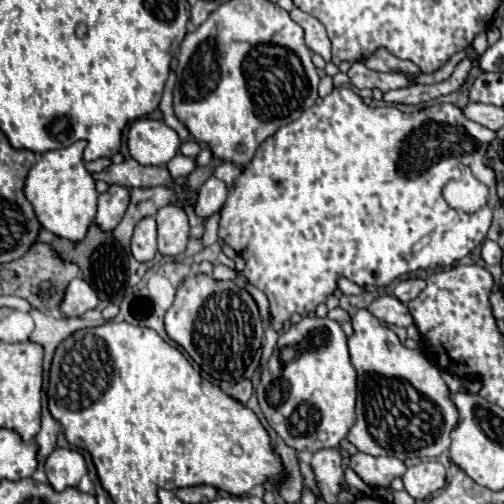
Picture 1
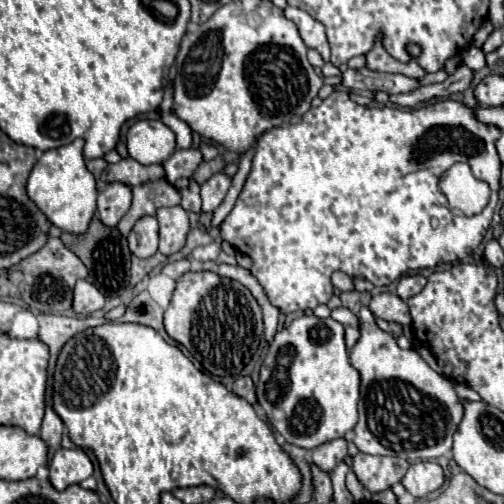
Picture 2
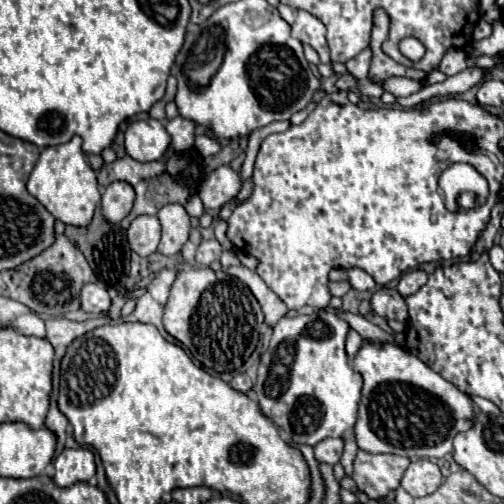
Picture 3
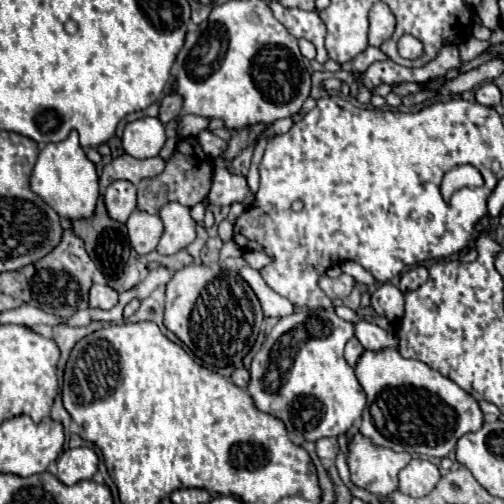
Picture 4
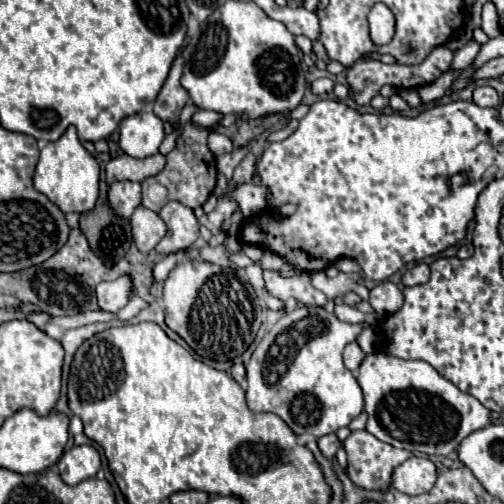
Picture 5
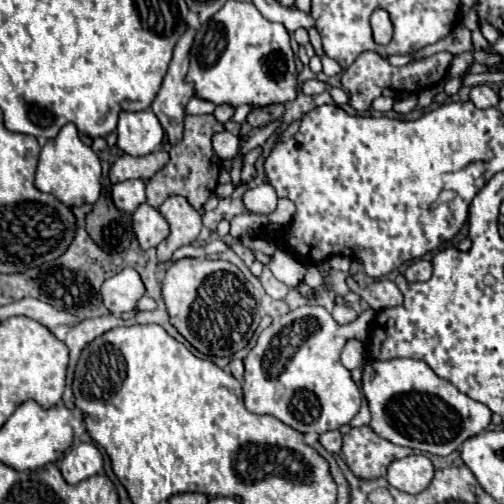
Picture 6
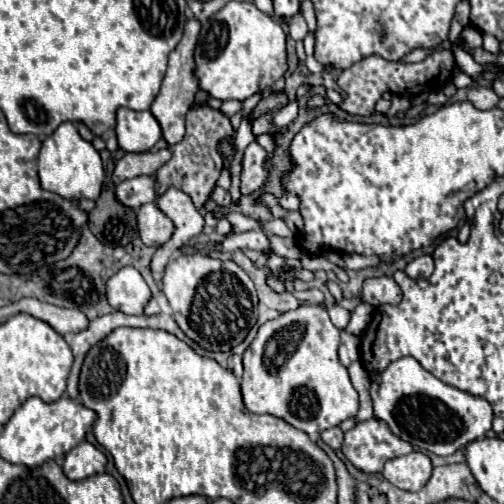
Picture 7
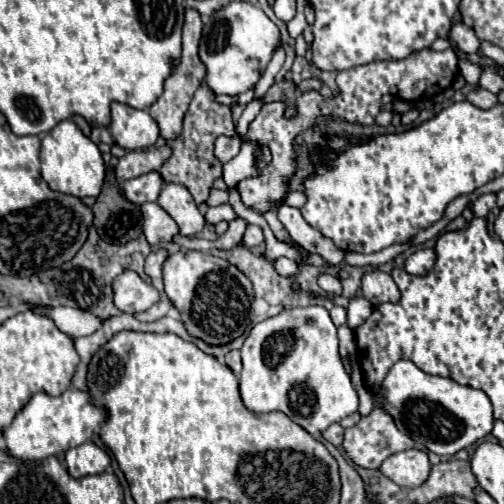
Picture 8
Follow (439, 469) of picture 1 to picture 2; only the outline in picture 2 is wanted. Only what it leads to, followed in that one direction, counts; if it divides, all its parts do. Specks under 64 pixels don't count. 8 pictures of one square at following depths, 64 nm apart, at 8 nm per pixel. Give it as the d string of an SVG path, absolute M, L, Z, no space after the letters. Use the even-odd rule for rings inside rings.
M422 460L408 468L406 476L402 478L402 486L414 496L414 498L426 498L434 490L438 490L444 484L444 472L438 462Z

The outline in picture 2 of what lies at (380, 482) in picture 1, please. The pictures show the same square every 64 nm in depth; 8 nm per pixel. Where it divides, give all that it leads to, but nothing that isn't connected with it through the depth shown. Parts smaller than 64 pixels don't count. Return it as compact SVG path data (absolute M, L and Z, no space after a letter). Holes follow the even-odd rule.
M358 452L352 462L352 472L366 490L378 494L400 482L408 466L410 464L406 460L396 456L370 456Z

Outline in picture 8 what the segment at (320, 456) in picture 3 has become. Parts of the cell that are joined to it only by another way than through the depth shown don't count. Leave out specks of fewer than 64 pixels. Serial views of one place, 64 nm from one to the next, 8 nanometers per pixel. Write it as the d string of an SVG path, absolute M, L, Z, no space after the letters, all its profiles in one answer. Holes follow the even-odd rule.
M330 424L330 426L322 432L322 436L324 436L328 442L332 442L334 446L340 446L340 444L342 444L342 438L344 438L344 428L342 428L340 424Z

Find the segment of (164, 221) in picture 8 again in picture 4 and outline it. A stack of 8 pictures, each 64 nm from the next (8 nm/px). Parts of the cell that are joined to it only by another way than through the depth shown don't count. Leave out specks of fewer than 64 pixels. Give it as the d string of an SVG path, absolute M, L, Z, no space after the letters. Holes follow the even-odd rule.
M134 210L126 226L128 226L130 244L138 254L150 254L158 246L158 240L164 232L164 224L158 218L158 214L148 214L140 210Z

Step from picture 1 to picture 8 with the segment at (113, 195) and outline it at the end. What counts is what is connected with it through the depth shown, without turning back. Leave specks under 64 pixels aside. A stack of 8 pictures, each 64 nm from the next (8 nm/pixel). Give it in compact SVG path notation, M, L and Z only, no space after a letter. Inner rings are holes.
M148 172L144 176L136 176L132 180L126 180L122 184L122 192L126 200L134 204L144 204L144 202L156 202L162 190L162 176L160 172Z

